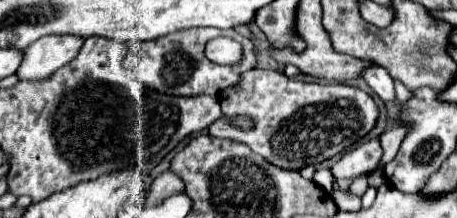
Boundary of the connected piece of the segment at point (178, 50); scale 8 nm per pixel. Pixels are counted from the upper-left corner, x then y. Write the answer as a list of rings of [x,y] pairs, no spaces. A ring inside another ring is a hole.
[[[196,27],[196,29],[184,29],[154,41],[144,41],[144,43],[134,43],[130,47],[130,53],[126,57],[128,69],[134,73],[134,77],[144,85],[144,87],[154,87],[156,91],[170,93],[170,95],[216,95],[222,89],[230,85],[238,85],[242,73],[250,71],[256,67],[256,49],[254,43],[242,35],[238,35],[234,29],[228,29],[228,33],[222,33],[220,29],[214,27]],[[218,35],[228,35],[234,37],[244,45],[244,61],[236,67],[222,67],[214,65],[212,61],[206,59],[204,55],[204,45],[208,39],[218,37]]]

